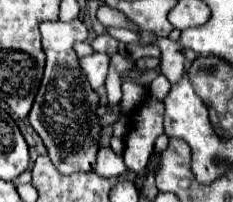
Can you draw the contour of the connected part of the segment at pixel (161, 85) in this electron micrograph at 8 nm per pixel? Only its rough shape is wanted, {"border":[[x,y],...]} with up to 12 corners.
{"border":[[158,74],[148,88],[153,97],[164,101],[171,84]]}

